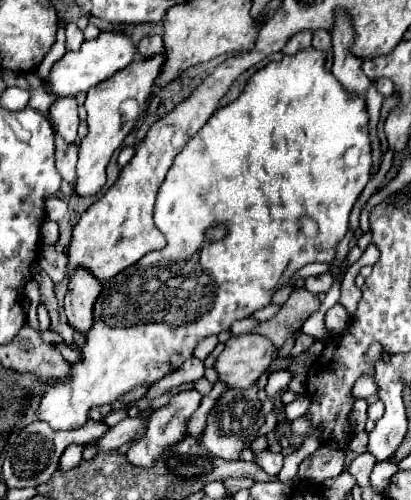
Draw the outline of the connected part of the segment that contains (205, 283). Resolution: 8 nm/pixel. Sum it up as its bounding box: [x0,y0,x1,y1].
[36,50,372,430]

